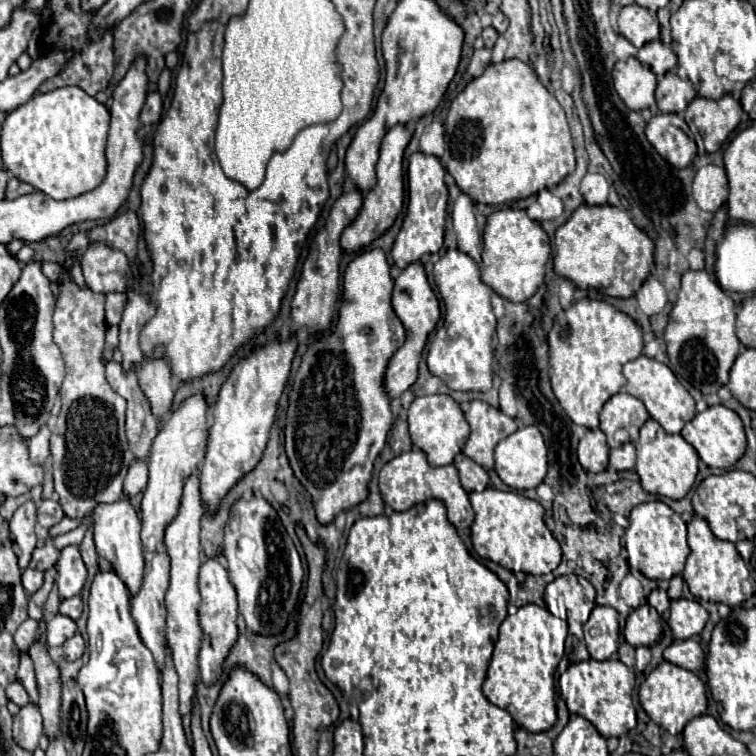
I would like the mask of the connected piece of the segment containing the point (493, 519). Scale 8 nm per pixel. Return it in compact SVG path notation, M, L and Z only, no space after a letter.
M496 488L472 492L470 502L476 512L472 524L472 544L482 558L490 558L512 572L526 574L550 574L560 564L562 550L544 524L544 508L540 502Z

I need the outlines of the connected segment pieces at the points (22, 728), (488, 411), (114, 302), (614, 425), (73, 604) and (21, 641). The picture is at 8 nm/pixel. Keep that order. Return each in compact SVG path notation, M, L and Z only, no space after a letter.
M28 702L20 712L14 716L14 742L28 750L34 752L38 748L38 740L42 736L42 716L36 704Z
M482 400L470 402L466 410L466 420L472 428L472 434L464 446L464 454L480 466L484 466L486 470L492 470L494 448L500 440L518 430L516 420Z
M122 292L106 294L106 322L120 324L124 306L126 306L126 294L122 294Z
M626 392L614 394L600 412L599 429L606 434L612 448L627 442L636 443L638 430L650 418L644 404Z
M76 596L76 598L66 598L66 600L62 600L62 604L60 604L60 614L70 616L72 620L78 620L80 614L82 614L82 598Z
M28 618L28 620L24 620L24 622L20 624L20 628L16 630L14 642L16 642L16 646L18 646L20 652L26 652L26 650L30 648L30 644L34 642L34 638L36 638L36 626L38 626L38 622L32 620L32 618Z

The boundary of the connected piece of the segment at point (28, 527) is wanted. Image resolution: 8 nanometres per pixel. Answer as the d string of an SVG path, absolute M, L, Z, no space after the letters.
M26 502L16 510L16 514L10 520L10 532L14 536L14 542L20 548L20 556L18 556L20 570L28 568L28 562L32 558L32 550L36 548L34 526L36 526L36 504Z

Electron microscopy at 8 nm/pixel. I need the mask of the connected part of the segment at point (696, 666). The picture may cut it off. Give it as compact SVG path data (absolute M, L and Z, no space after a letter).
M690 638L690 640L674 640L666 650L664 658L680 668L686 668L690 672L698 672L705 664L705 653L702 652L700 644Z

